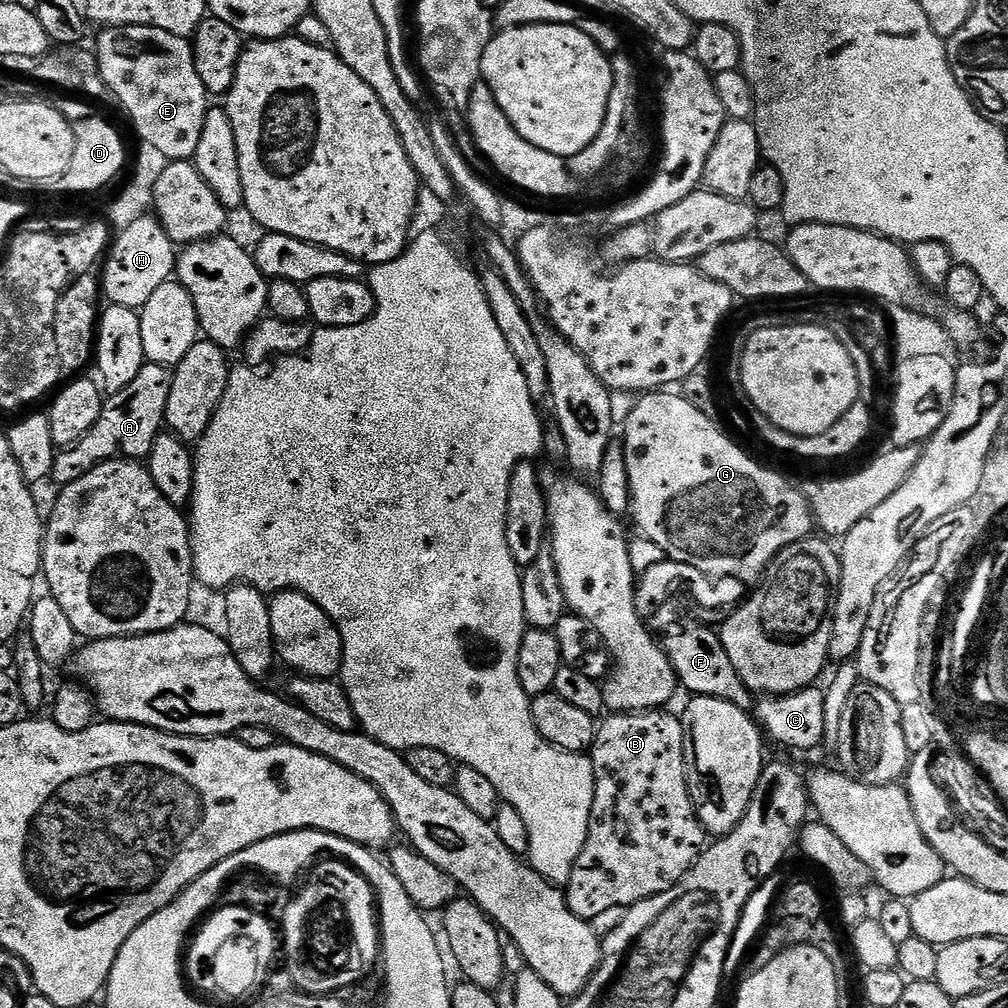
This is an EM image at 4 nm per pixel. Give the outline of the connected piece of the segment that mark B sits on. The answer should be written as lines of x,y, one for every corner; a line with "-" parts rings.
649,710
646,712
618,712
607,717
609,720
596,729
596,740
590,749
590,759
594,766
594,806
590,814
590,830
586,838
586,846
582,846
582,854
578,854
578,862
574,862
574,870
566,885
566,895
570,910
578,918
596,922
599,916
612,912
615,908
627,910
634,904
654,898
666,890
670,890
691,868
696,865
704,849
709,847
710,837
705,832
702,822
696,813
692,795
688,789
688,734
684,721
679,715
671,716
668,710

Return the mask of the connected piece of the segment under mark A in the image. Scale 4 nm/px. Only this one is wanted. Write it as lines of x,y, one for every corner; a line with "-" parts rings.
145,363
144,369
126,386
126,390
111,393
105,399
104,409
94,422
94,426
85,436
70,448
57,451
56,461
51,479
59,486
78,482
90,470
108,460
134,460
143,461
152,452
157,436
165,427
164,415
166,402
170,398
172,385
172,368
164,368
160,364

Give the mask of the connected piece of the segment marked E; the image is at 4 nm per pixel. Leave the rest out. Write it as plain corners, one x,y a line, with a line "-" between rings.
130,24
125,28
103,29
96,44
94,55
99,62
99,70
107,88
111,90
115,101
122,104
140,136
142,142
155,146
166,156
169,162
189,160
196,155
202,128
210,107
210,97
202,78
198,75
194,62
192,43
185,37
171,34
157,27

